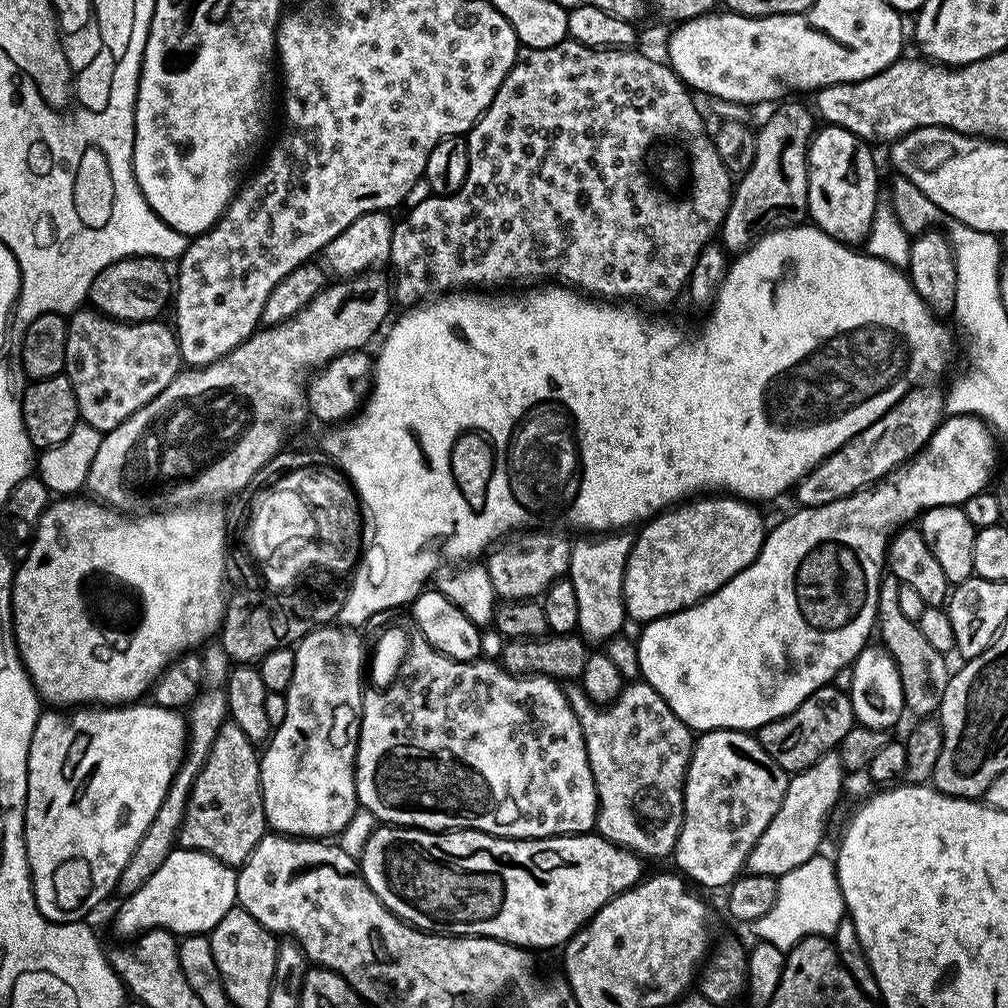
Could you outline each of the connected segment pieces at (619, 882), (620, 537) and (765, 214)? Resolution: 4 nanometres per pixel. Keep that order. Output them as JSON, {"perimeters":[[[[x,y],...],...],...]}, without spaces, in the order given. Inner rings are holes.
{"perimeters":[[[[380,826],[376,833],[366,842],[366,850],[358,858],[360,872],[364,881],[374,890],[376,897],[381,900],[391,912],[412,924],[415,928],[423,928],[425,932],[439,932],[449,936],[485,936],[501,940],[507,944],[517,944],[525,950],[537,950],[536,948],[556,948],[568,943],[582,925],[591,920],[596,912],[606,902],[620,896],[628,888],[639,884],[645,875],[641,857],[636,853],[619,848],[614,842],[610,842],[599,834],[581,834],[579,836],[547,836],[541,840],[507,840],[504,836],[491,836],[485,832],[475,832],[473,828],[461,828],[447,832],[426,832],[423,828],[406,828],[403,826]]],[[[627,531],[592,534],[577,539],[572,546],[567,579],[574,582],[578,598],[578,632],[585,641],[603,645],[614,636],[621,635],[626,621],[624,611],[624,575],[630,558],[633,537]]],[[[784,104],[756,132],[754,162],[735,181],[732,201],[726,210],[726,218],[720,224],[719,243],[729,253],[739,254],[756,243],[766,232],[790,228],[794,224],[803,224],[808,214],[808,146],[818,128],[818,120],[811,111],[800,104]]]]}

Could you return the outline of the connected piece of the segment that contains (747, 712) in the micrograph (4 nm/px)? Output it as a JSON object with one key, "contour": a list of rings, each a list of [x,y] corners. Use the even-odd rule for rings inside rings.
{"contour":[[[952,414],[941,419],[940,425],[934,430],[932,437],[927,440],[924,447],[908,461],[907,464],[899,467],[896,471],[885,476],[883,480],[860,491],[850,494],[841,500],[830,502],[826,506],[817,508],[797,507],[788,515],[782,526],[770,530],[764,537],[764,545],[760,547],[760,553],[749,568],[742,569],[730,582],[726,582],[716,593],[701,600],[692,608],[683,608],[660,620],[650,620],[643,625],[640,636],[635,637],[636,649],[638,650],[638,666],[643,683],[648,684],[686,722],[689,728],[699,730],[701,733],[713,731],[718,728],[729,730],[755,730],[770,722],[774,718],[782,718],[790,714],[790,710],[797,708],[803,700],[810,698],[825,686],[831,685],[832,680],[840,671],[847,669],[856,655],[869,643],[868,635],[874,632],[877,627],[876,612],[879,610],[879,586],[881,577],[886,572],[886,557],[888,555],[888,543],[896,535],[897,531],[909,523],[908,516],[915,517],[923,513],[925,508],[934,506],[950,506],[951,504],[963,506],[974,494],[985,491],[988,484],[993,483],[996,468],[996,443],[997,437],[985,421],[978,416],[966,416],[963,414]]]}

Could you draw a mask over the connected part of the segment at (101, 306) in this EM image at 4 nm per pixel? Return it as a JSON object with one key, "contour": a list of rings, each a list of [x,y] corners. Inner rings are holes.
{"contour":[[[156,256],[122,258],[96,275],[88,291],[87,303],[113,320],[126,320],[129,324],[155,320],[167,304],[169,307],[174,296],[174,280],[168,268],[169,265]]]}

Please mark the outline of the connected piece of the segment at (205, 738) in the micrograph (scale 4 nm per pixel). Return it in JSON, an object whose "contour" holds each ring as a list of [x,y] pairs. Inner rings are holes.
{"contour":[[[209,643],[203,649],[202,668],[206,673],[207,687],[192,701],[186,712],[188,742],[184,750],[184,761],[180,764],[176,777],[170,782],[170,790],[166,790],[166,798],[162,798],[162,806],[158,806],[158,814],[154,814],[154,822],[150,822],[146,834],[142,834],[140,845],[134,850],[130,862],[126,862],[118,878],[116,892],[121,897],[132,896],[138,890],[142,890],[142,886],[146,886],[146,881],[156,873],[158,866],[162,866],[162,862],[166,862],[173,855],[178,844],[178,833],[186,814],[190,790],[202,766],[208,760],[210,746],[214,746],[214,738],[218,730],[224,725],[225,720],[229,719],[228,693],[224,687],[230,671],[230,661],[226,650],[221,648],[219,643]],[[208,684],[212,688],[208,688]]]}

